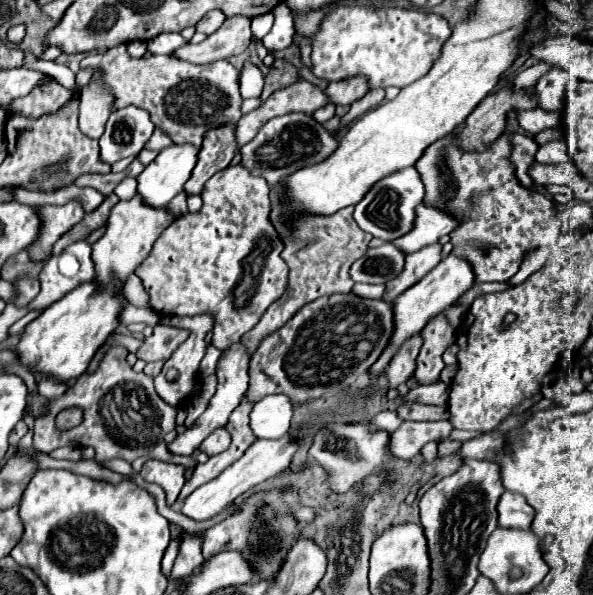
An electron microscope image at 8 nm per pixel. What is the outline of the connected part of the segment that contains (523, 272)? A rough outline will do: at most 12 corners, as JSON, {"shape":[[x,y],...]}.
{"shape":[[536,249],[524,259],[518,271],[508,283],[520,285],[548,261],[548,251]]}

